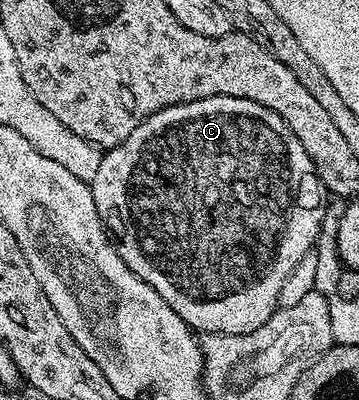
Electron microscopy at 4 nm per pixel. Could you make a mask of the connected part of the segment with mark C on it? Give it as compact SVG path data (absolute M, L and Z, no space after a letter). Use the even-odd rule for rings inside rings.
M214 96L204 100L194 100L188 104L169 106L157 114L153 114L125 142L116 148L109 148L103 152L101 166L97 166L97 178L90 180L91 193L97 206L97 213L103 220L103 227L107 229L115 249L120 258L161 298L173 311L183 319L187 327L199 334L249 334L249 330L257 330L270 318L276 310L281 294L281 286L293 274L297 262L305 258L305 254L312 251L319 239L319 229L323 227L325 203L325 189L315 173L313 162L309 154L305 154L305 146L297 142L295 135L289 130L273 110L261 106L257 102L249 102L245 98L229 98L228 96Z

